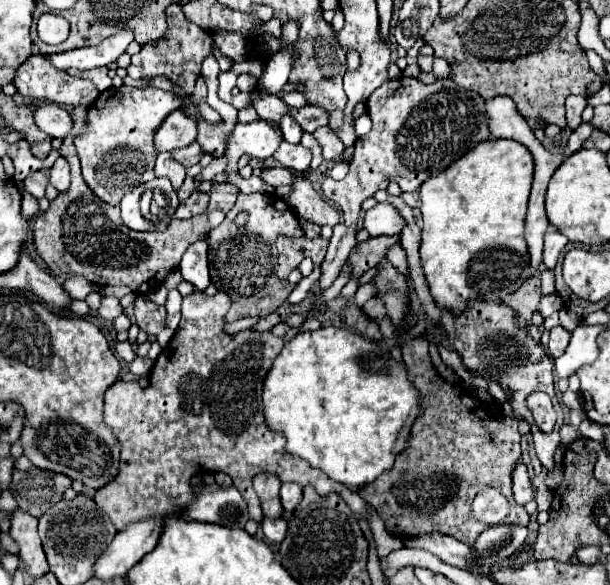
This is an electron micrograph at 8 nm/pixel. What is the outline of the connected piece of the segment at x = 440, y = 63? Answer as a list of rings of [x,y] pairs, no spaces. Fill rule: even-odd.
[[[433,57],[433,75],[438,80],[449,79],[451,76],[451,63],[443,57]]]

